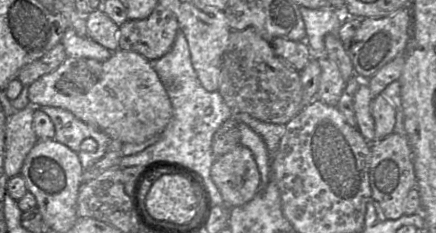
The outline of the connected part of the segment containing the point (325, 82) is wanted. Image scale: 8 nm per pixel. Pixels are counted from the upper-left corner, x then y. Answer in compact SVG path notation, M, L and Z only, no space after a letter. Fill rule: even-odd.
M324 56L318 59L321 68L319 87L316 99L327 105L336 106L345 88L346 81L342 77L336 63Z

